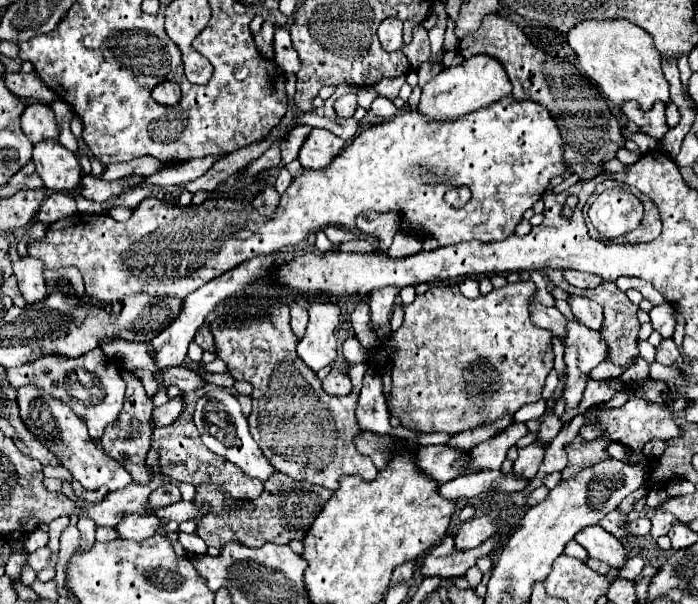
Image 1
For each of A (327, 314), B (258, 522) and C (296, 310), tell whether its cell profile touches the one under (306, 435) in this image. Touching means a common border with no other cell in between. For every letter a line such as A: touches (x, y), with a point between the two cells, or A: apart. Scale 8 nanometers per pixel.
A: touches (302, 359)
B: touches (304, 481)
C: touches (289, 322)

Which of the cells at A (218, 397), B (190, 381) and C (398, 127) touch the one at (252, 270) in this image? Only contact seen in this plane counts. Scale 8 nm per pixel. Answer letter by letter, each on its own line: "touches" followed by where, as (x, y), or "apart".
A: apart
B: touches (173, 366)
C: touches (228, 269)

